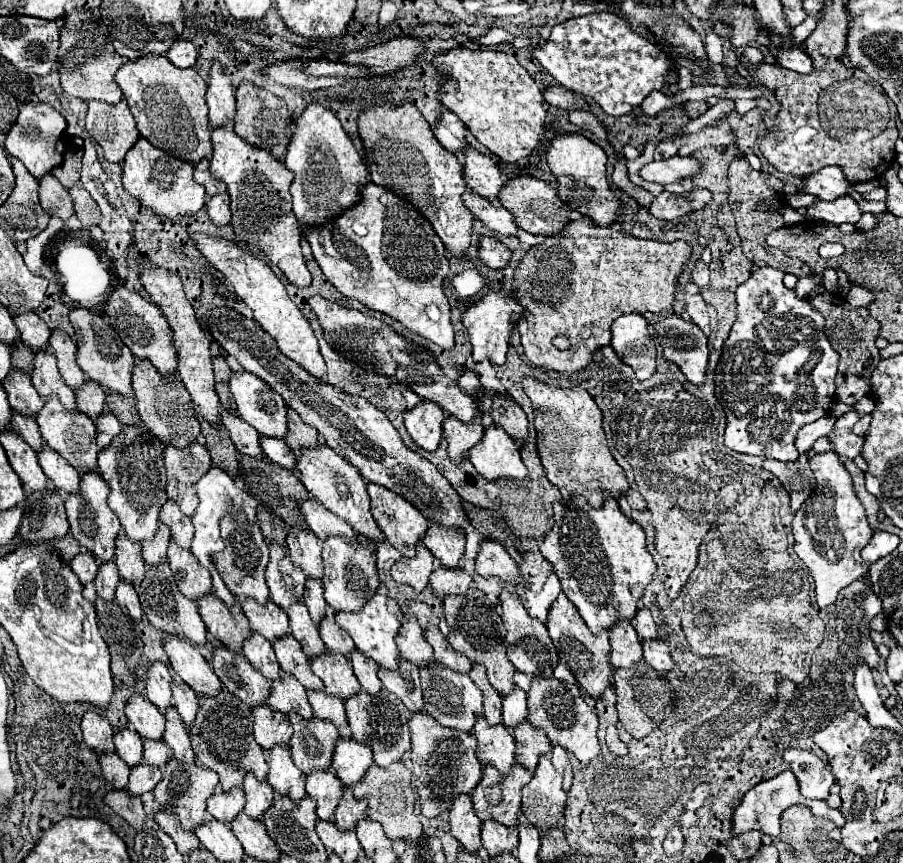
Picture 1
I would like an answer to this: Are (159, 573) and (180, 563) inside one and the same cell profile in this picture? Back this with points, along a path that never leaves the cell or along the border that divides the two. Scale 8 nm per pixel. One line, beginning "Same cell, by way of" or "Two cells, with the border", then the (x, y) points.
Two cells, with the border (167, 561), (172, 569), (174, 580), (176, 580), (180, 592), (184, 596), (197, 601)

